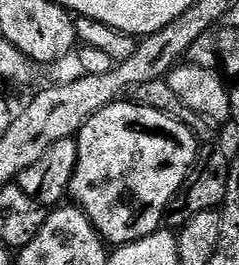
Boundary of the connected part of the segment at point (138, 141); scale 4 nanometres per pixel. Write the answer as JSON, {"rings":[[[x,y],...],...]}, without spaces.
{"rings":[[[137,101],[125,102],[104,107],[77,132],[77,164],[69,186],[72,202],[81,208],[98,235],[109,245],[134,243],[159,230],[171,197],[175,197],[179,185],[183,185],[199,154],[199,141],[187,125],[167,117],[167,113],[159,113],[159,109],[151,109]]]}

